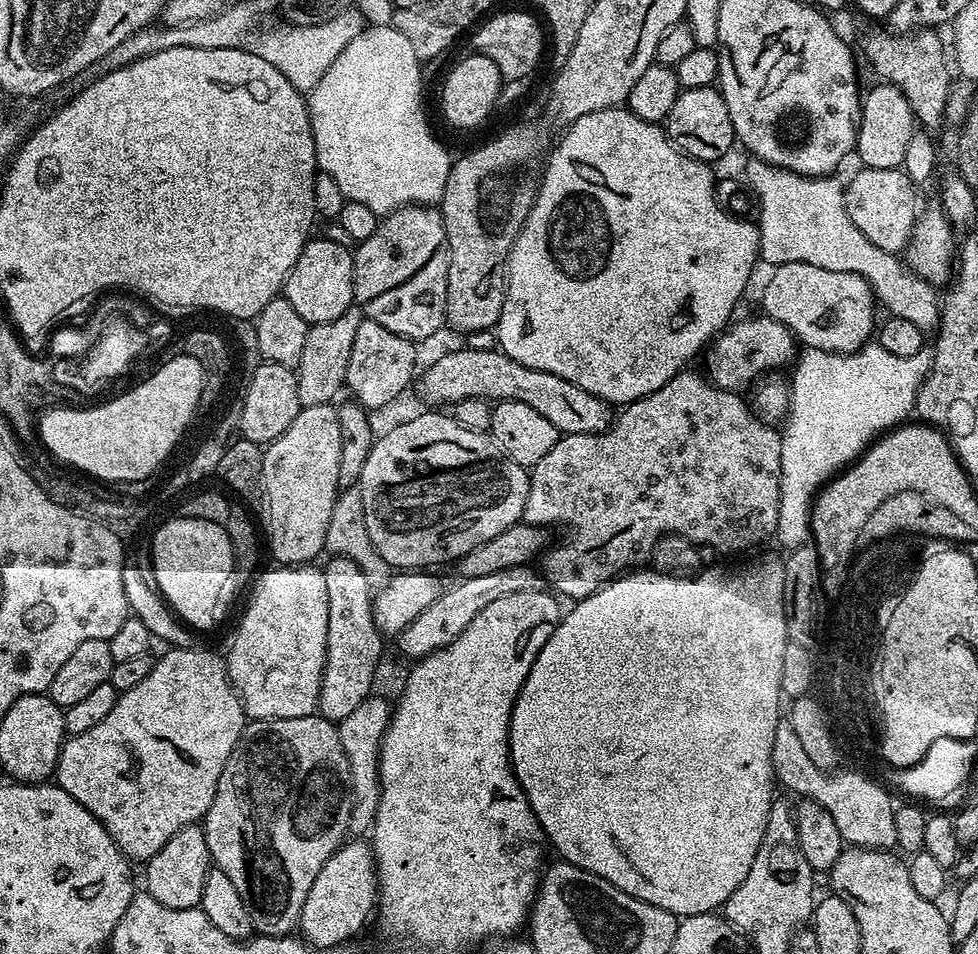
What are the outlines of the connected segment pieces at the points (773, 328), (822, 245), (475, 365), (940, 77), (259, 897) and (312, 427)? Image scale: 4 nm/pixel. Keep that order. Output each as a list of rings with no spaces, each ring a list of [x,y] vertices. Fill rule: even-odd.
[[[763,314],[749,320],[738,320],[729,323],[702,356],[703,371],[708,379],[717,388],[735,393],[744,390],[740,388],[751,389],[765,374],[772,374],[768,372],[776,372],[788,363],[789,367],[798,356],[798,341],[789,328],[782,326],[782,322]]]
[[[749,159],[746,183],[752,189],[758,201],[758,227],[760,229],[760,256],[768,266],[785,264],[786,262],[806,262],[810,266],[822,266],[822,270],[842,270],[861,276],[872,287],[881,305],[888,307],[888,316],[906,318],[906,322],[914,322],[918,330],[926,334],[935,333],[940,322],[941,297],[937,289],[922,277],[913,274],[907,263],[897,253],[878,250],[854,222],[850,222],[850,214],[846,214],[845,185],[839,184],[832,176],[803,176],[794,174],[785,168],[768,164],[764,160]]]
[[[460,348],[457,352],[438,357],[423,372],[424,369],[419,373],[414,388],[420,391],[428,406],[451,406],[462,398],[479,396],[489,402],[526,402],[526,406],[538,410],[538,414],[548,419],[561,434],[598,434],[610,428],[614,419],[613,405],[602,398],[582,390],[582,386],[574,386],[574,382],[566,382],[566,378],[558,378],[558,374],[522,366],[522,362],[514,362],[499,350],[487,352],[484,348]]]
[[[922,28],[911,34],[897,34],[892,30],[872,32],[864,40],[864,56],[876,67],[881,81],[893,84],[910,102],[910,110],[916,115],[917,125],[924,130],[939,129],[944,123],[944,111],[949,90],[954,83],[950,60],[944,57],[944,44],[940,32]]]
[[[319,714],[302,718],[282,718],[281,720],[252,720],[245,723],[240,741],[234,746],[226,766],[222,770],[222,778],[218,778],[218,790],[214,794],[214,802],[210,802],[210,810],[202,821],[206,846],[212,855],[212,864],[234,882],[242,902],[246,902],[246,910],[252,919],[253,929],[261,936],[286,936],[299,925],[300,911],[306,902],[306,894],[310,894],[310,886],[314,886],[314,878],[318,878],[318,870],[326,866],[326,862],[340,845],[345,843],[349,835],[348,823],[352,809],[352,792],[348,788],[348,767],[346,754],[342,750],[342,738],[339,727],[333,721],[324,719]]]
[[[332,404],[301,407],[298,418],[286,431],[264,448],[264,494],[268,500],[268,544],[280,566],[304,566],[325,551],[326,526],[330,526],[330,510],[342,485],[338,478],[338,462],[342,462],[342,426],[339,411]]]

